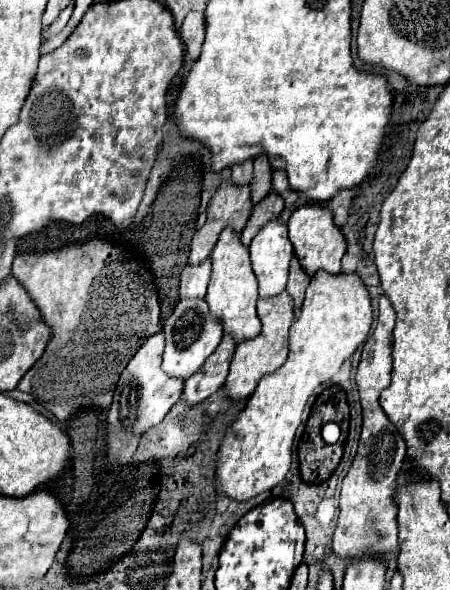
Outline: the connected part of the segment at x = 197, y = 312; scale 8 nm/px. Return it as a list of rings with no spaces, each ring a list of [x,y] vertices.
[[[180,299],[172,315],[164,321],[164,335],[166,335],[166,351],[164,351],[164,371],[174,377],[188,379],[194,375],[200,365],[206,361],[210,353],[218,347],[224,331],[220,329],[220,321],[208,313],[206,299]]]

